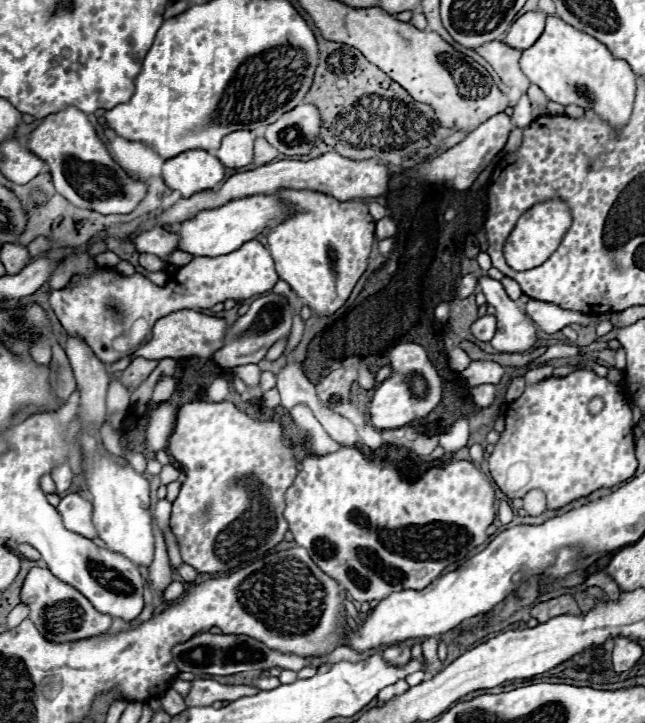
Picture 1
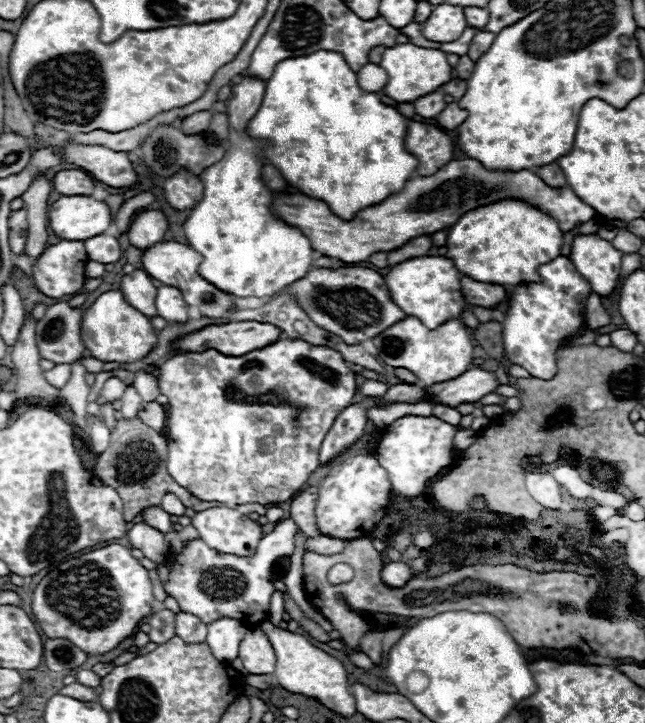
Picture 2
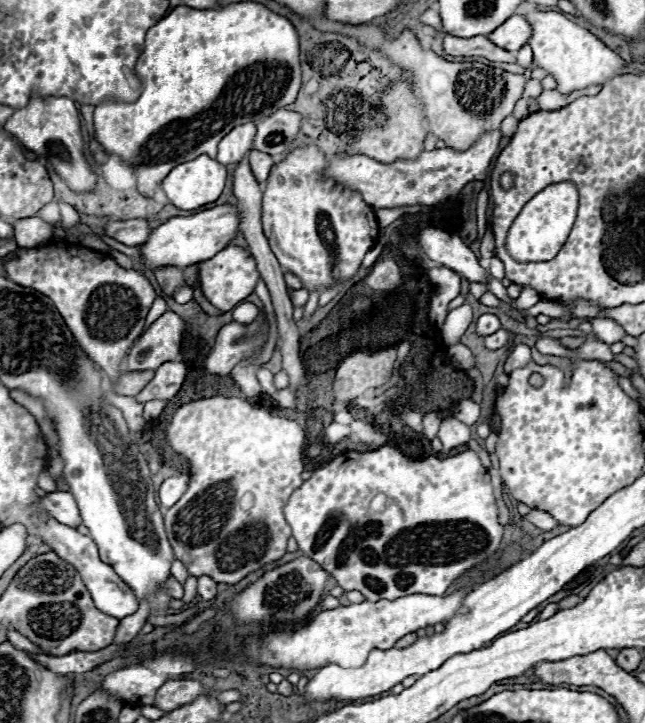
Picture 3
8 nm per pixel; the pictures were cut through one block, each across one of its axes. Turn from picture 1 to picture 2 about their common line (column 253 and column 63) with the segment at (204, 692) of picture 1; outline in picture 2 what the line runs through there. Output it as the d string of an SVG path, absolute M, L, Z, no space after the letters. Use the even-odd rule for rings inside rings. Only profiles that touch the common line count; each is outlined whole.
M78 682L64 686L64 688L60 690L60 694L70 694L70 698L94 698L94 700L96 700L94 688L88 688L88 686L78 684Z

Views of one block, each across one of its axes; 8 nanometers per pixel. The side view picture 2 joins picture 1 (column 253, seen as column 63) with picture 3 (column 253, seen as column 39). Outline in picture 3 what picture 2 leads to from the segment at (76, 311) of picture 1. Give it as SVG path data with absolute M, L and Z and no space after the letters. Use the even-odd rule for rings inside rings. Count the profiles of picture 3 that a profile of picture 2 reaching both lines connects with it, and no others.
M226 246L214 258L200 262L198 266L200 266L202 292L210 300L210 304L214 304L214 308L218 308L220 312L232 310L236 304L240 304L246 296L250 296L254 292L254 286L258 280L258 270L256 270L254 258L244 248Z

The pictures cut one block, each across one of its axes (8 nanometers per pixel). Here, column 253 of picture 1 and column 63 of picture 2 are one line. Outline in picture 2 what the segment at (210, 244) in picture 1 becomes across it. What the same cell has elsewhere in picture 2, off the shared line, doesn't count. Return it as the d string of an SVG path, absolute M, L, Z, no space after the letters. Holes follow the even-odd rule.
M60 196L48 206L52 232L62 240L88 240L112 224L110 208L92 196Z

